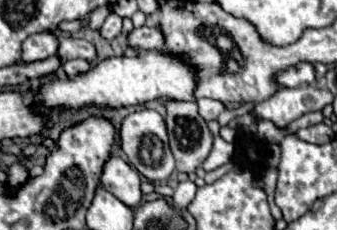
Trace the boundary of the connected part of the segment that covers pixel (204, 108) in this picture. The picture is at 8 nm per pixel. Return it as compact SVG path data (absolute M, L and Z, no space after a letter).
M199 99L197 105L199 105L199 115L201 115L205 121L217 119L217 117L227 109L225 103L215 101L215 99Z

